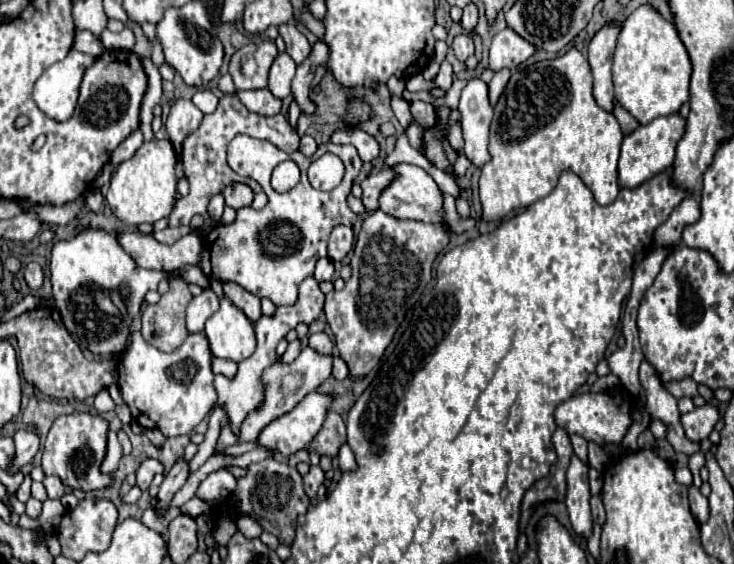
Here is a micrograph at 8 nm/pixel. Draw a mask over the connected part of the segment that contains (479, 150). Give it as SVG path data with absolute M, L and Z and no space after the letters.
M473 78L467 82L467 86L461 92L459 100L459 112L461 112L461 126L463 126L463 138L465 156L481 168L491 160L487 144L489 144L489 124L493 116L493 108L487 98L487 84L479 78Z

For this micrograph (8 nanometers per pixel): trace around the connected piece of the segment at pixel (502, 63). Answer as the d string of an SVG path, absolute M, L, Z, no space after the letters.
M505 28L493 36L489 50L489 68L499 72L501 68L513 68L525 62L535 52L535 46L523 40L511 28Z

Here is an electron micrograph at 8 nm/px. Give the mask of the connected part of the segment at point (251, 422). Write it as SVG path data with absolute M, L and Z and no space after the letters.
M303 348L301 354L295 358L295 362L291 364L281 364L281 362L275 362L273 366L269 366L265 372L263 372L263 384L265 384L265 404L251 412L245 422L241 424L241 434L239 434L239 440L237 442L255 442L259 432L269 424L273 422L275 418L291 412L307 394L315 392L329 376L331 376L331 370L333 370L333 356L327 356L327 354L319 354L315 352L313 348Z

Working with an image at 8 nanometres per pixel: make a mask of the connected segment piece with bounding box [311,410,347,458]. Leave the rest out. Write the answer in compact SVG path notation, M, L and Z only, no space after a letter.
M333 410L327 412L327 418L323 422L323 428L319 430L319 434L315 436L315 440L311 442L311 448L323 456L337 456L339 452L339 446L347 440L347 434L345 434L345 422L341 420L341 416Z

